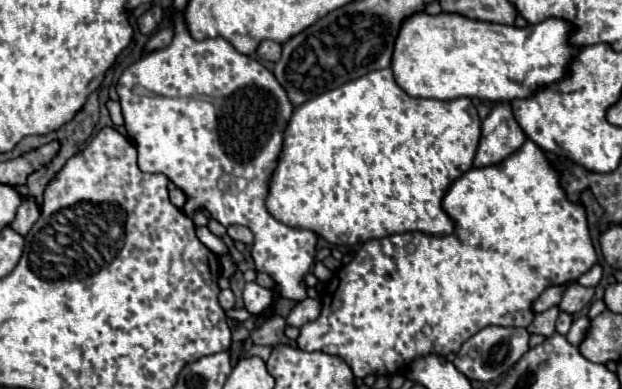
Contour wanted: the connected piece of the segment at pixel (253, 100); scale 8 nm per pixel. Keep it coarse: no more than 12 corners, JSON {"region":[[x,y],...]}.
{"region":[[223,37],[127,67],[139,167],[249,227],[257,271],[305,299],[317,235],[267,183],[293,105]]}

